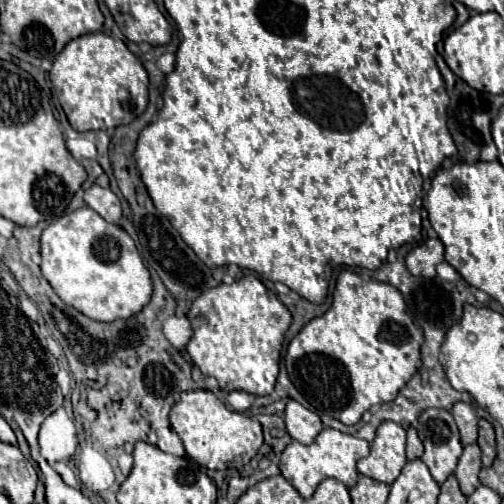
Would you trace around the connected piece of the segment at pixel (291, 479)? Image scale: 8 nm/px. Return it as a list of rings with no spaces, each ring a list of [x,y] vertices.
[[[322,429],[322,433],[314,439],[312,445],[302,445],[298,441],[292,441],[284,451],[282,451],[282,457],[280,457],[280,471],[282,471],[282,477],[302,495],[302,497],[312,497],[316,487],[328,479],[328,477],[334,477],[338,481],[342,481],[348,489],[352,489],[358,481],[358,469],[356,469],[356,461],[366,457],[370,453],[370,443],[364,441],[364,439],[358,439],[358,437],[352,437],[352,435],[346,435],[346,433],[340,433],[336,429]]]

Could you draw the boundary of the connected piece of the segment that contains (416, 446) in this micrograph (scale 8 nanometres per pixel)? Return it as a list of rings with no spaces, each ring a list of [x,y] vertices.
[[[408,429],[408,441],[406,441],[406,455],[410,461],[414,459],[420,459],[424,453],[424,447],[422,447],[422,441],[418,439],[416,431],[414,429]]]

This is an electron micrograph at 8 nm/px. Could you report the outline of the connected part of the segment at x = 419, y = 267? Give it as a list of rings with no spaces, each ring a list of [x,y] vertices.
[[[428,239],[422,245],[414,247],[406,255],[406,267],[412,275],[418,277],[436,277],[436,267],[444,261],[444,245],[440,239]]]

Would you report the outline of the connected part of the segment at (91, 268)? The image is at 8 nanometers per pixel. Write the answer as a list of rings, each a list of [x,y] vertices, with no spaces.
[[[80,207],[68,215],[62,215],[58,221],[48,225],[42,231],[42,275],[52,285],[56,295],[66,303],[72,305],[76,311],[92,317],[94,321],[112,323],[116,319],[130,319],[140,313],[152,297],[152,279],[150,271],[142,263],[142,257],[136,249],[134,239],[114,223],[104,221],[94,209]]]

